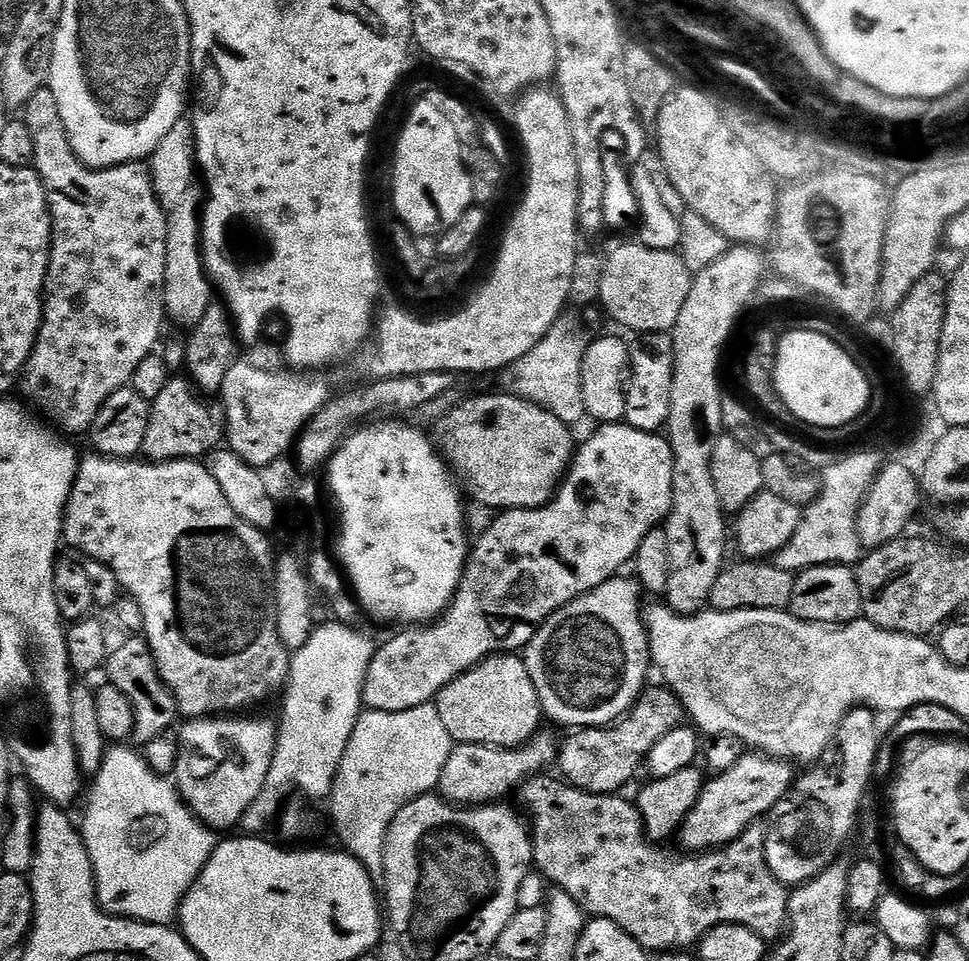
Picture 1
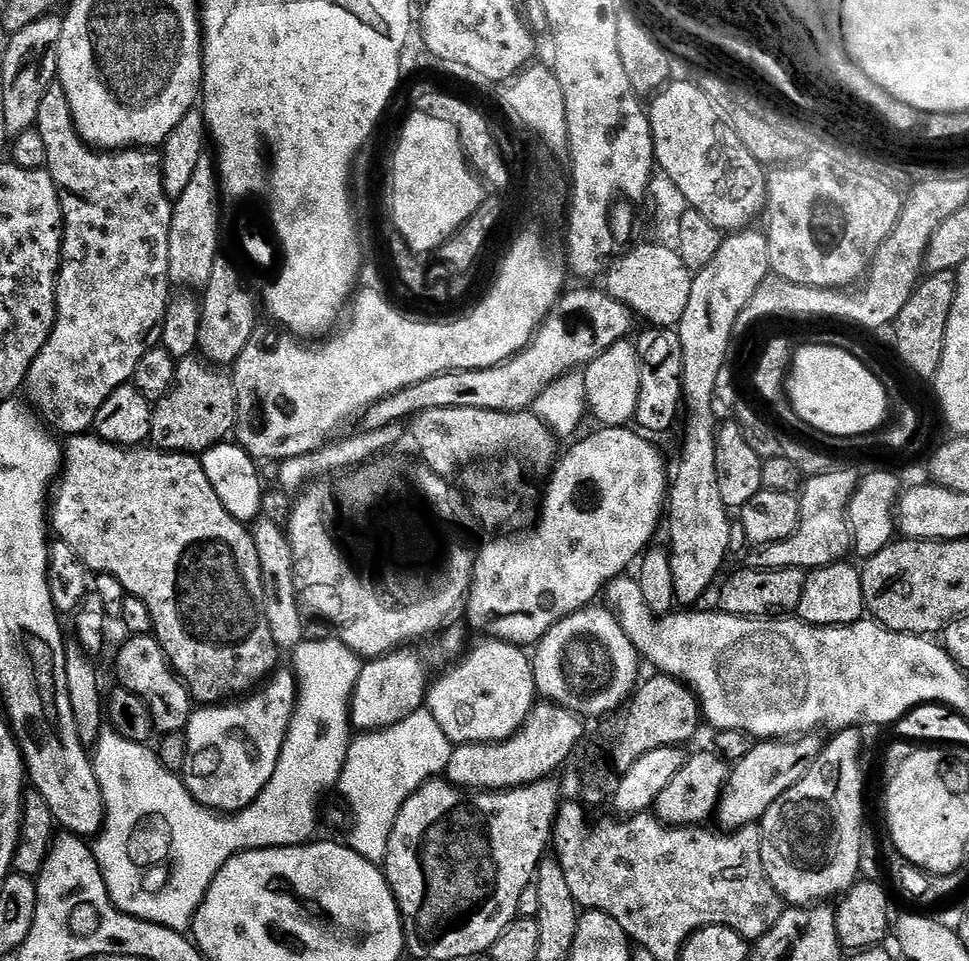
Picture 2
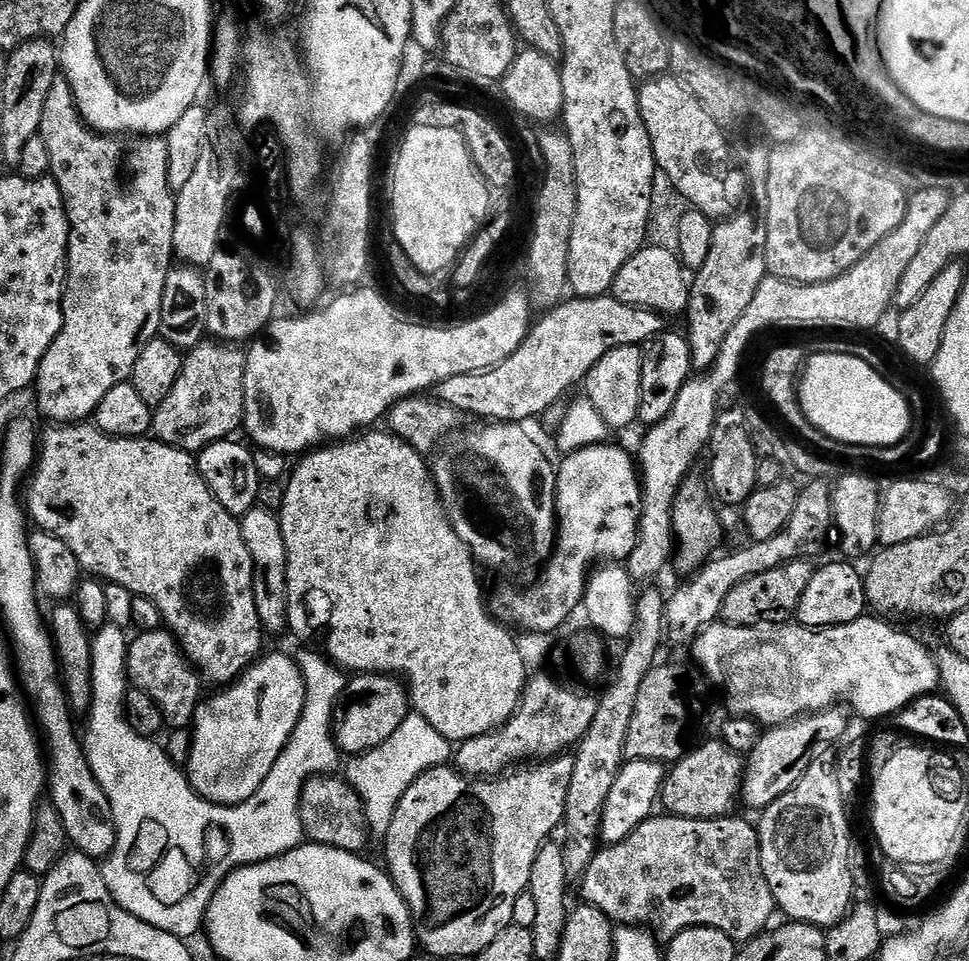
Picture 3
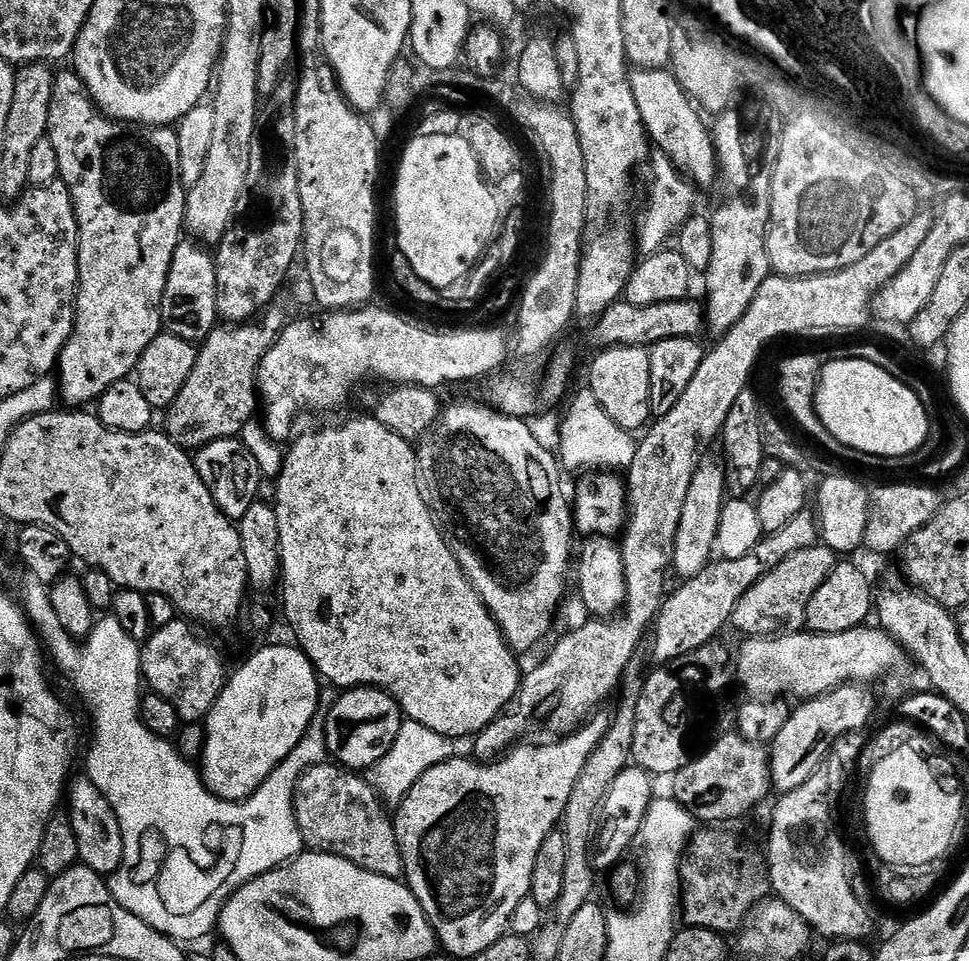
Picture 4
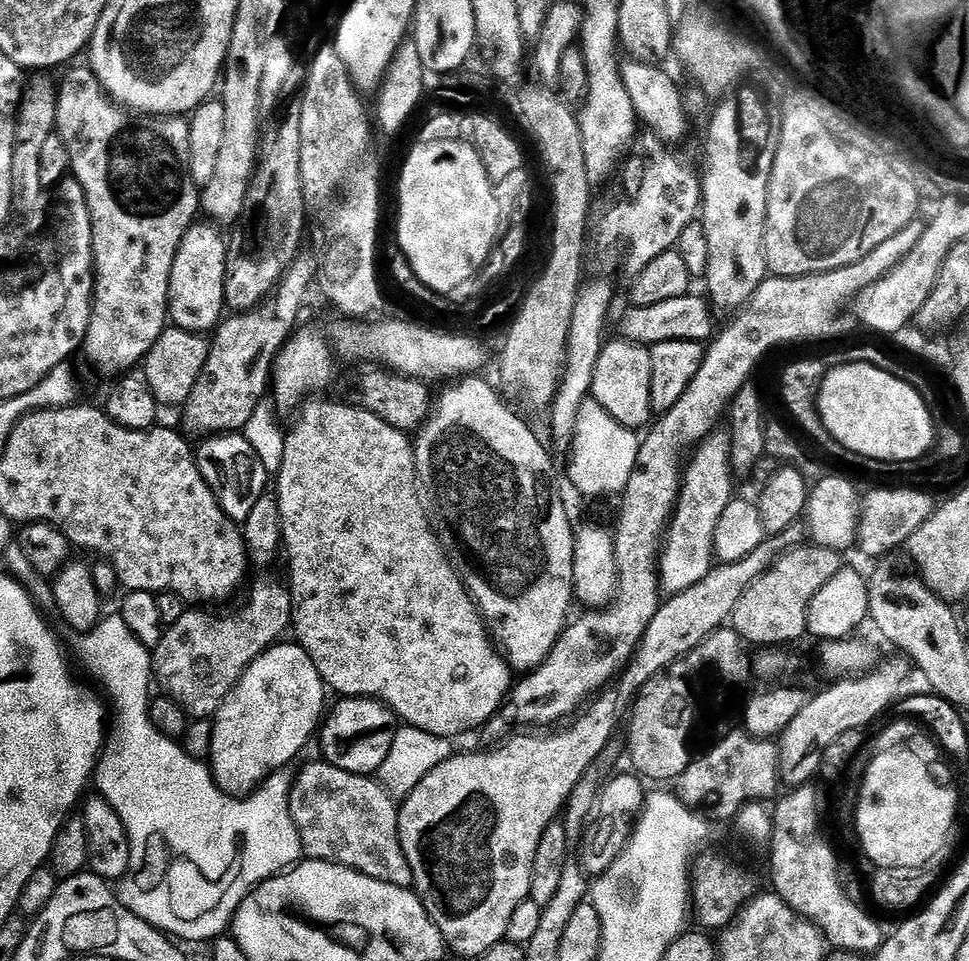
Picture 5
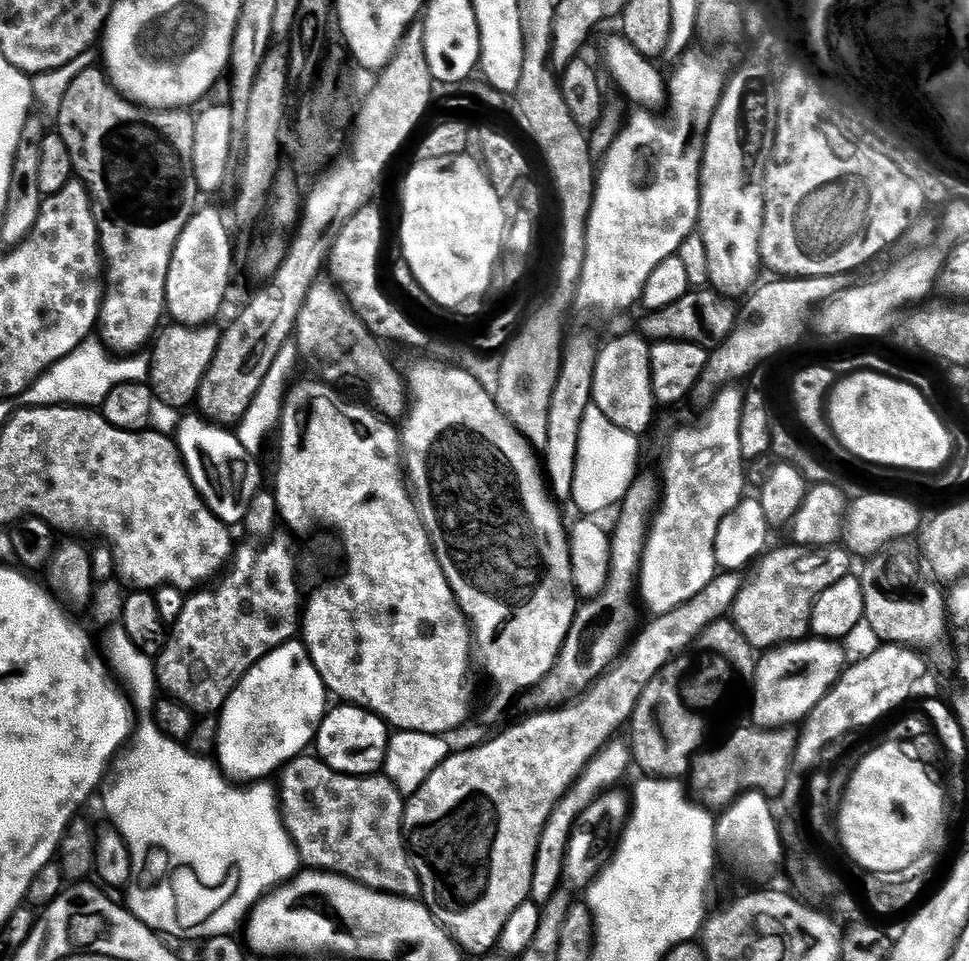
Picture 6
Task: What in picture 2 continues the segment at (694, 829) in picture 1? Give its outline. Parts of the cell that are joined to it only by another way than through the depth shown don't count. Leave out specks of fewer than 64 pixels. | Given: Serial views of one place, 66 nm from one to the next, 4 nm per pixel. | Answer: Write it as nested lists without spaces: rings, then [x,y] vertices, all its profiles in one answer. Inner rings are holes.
[[[804,734],[799,738],[753,743],[750,754],[735,761],[734,767],[729,771],[728,784],[714,813],[715,819],[720,819],[719,827],[724,830],[735,830],[760,821],[766,810],[770,810],[770,806],[778,802],[778,798],[786,794],[786,790],[790,790],[794,782],[801,780],[806,770],[810,770],[810,766],[825,746],[825,741],[819,740],[818,737],[816,734]]]

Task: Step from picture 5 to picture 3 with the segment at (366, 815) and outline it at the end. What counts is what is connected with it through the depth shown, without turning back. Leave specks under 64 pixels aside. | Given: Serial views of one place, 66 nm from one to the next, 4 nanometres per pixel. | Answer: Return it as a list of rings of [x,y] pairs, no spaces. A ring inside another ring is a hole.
[[[329,774],[308,781],[300,799],[300,817],[304,822],[305,837],[313,844],[330,846],[347,852],[363,853],[370,841],[370,829],[364,800],[349,786],[347,779]]]

